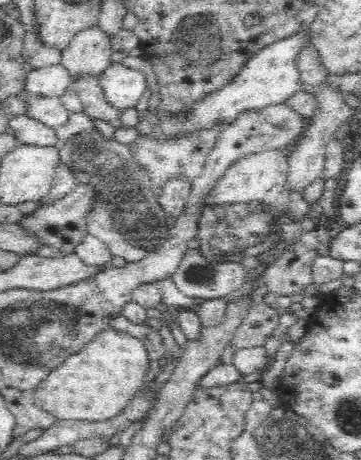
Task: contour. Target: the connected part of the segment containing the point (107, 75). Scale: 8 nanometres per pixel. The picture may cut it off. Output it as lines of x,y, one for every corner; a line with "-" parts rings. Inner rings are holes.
111,63
97,74
107,103
118,111
133,108
146,88
145,74
122,63

